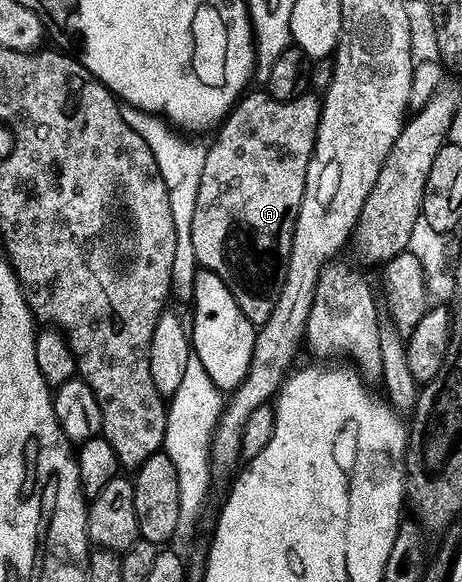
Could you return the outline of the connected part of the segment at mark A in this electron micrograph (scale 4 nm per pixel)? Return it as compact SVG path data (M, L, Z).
M266 92L247 94L228 111L227 118L219 123L215 131L216 139L213 142L211 140L208 146L198 198L195 201L191 239L197 267L219 276L226 288L230 288L246 320L259 328L266 320L270 320L270 312L280 295L282 278L279 273L260 274L258 267L248 266L248 238L252 241L253 252L260 258L269 254L272 258L286 260L290 256L292 229L304 191L304 177L312 155L312 145L316 142L321 99L311 98L307 92L285 102L274 100Z

